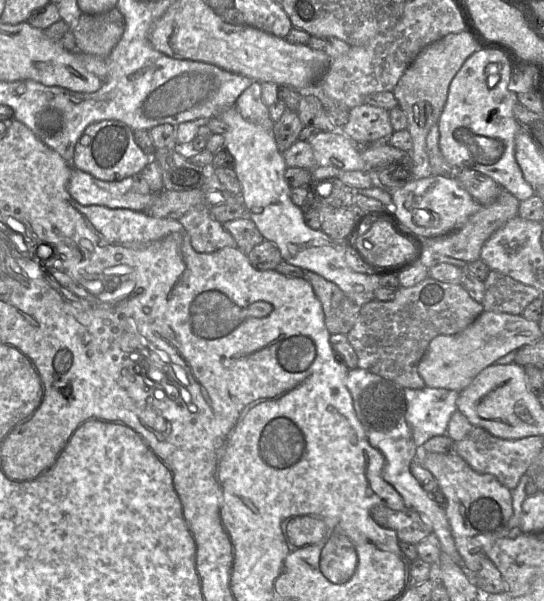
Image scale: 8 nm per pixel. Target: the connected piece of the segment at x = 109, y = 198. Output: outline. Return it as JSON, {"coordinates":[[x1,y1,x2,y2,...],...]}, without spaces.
{"coordinates":[[72,167,68,191,72,198,83,206,100,205,108,208,126,208,140,212,148,210,157,194,151,192,148,184,139,174,117,181,103,181,75,167]]}

